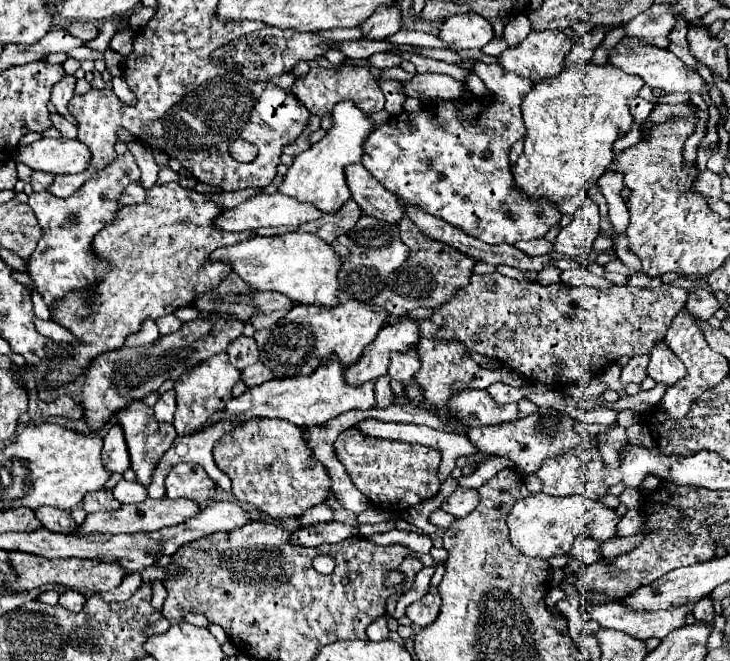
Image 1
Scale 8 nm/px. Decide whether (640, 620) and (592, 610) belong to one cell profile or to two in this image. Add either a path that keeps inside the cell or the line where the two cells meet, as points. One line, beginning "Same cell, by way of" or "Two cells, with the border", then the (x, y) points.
Same cell, by way of (624, 624)

